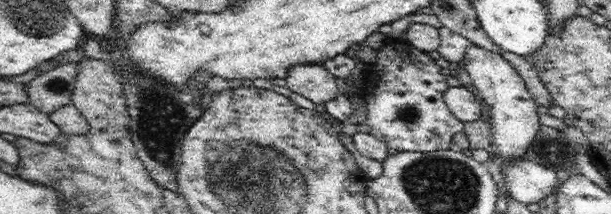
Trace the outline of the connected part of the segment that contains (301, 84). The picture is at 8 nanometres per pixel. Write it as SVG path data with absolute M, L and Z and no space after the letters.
M297 64L287 71L287 87L313 103L326 103L340 95L343 85L324 66Z

